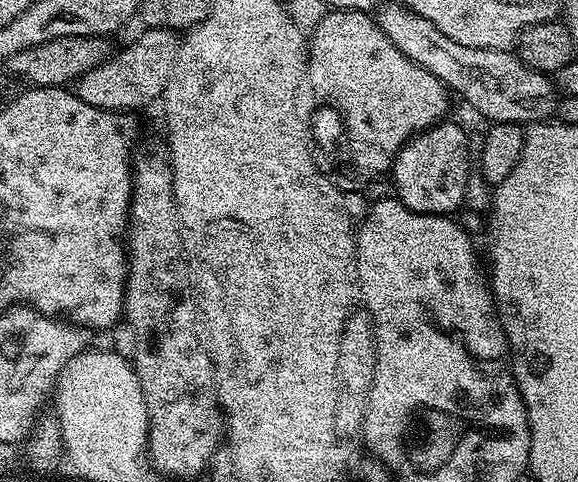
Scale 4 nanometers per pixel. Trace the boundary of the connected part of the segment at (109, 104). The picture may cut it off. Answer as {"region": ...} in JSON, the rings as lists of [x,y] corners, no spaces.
{"region":[[[149,28],[118,54],[113,53],[98,68],[84,73],[74,84],[74,93],[84,103],[103,110],[134,112],[163,95],[166,83],[176,59],[179,46],[177,33],[173,30]]]}

